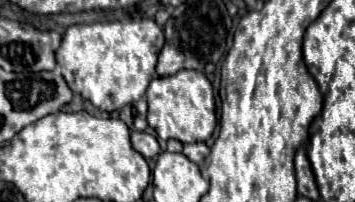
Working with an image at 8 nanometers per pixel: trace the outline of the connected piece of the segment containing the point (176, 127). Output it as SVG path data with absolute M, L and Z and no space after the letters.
M180 70L168 78L154 78L146 92L148 124L162 140L180 140L182 144L206 142L216 128L216 106L208 78L196 70Z

